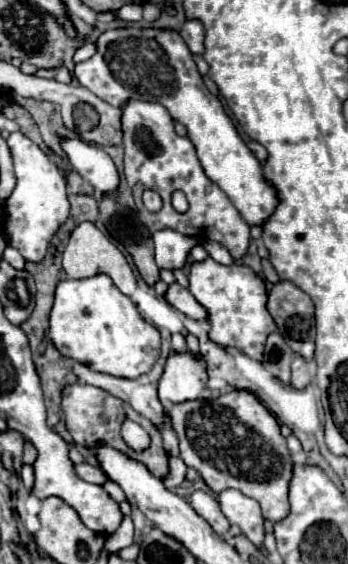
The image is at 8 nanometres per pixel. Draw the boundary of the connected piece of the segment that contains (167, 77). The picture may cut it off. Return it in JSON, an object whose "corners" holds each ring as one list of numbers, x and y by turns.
{"corners":[[131,26,131,28,117,28,117,30,103,32,97,38,95,46,97,46,97,52,87,62,81,62,75,66,73,78,83,88,91,90,93,94,97,94,99,98,103,98,105,102,109,102,117,108,125,106,129,100,147,100,147,102,163,104,169,110,171,118,181,122,187,128,189,140,193,142,193,146,197,150,197,156,199,156,199,162,201,162,205,174,229,196,229,200,233,202,233,206,239,210,239,214,245,218,245,222,249,226,255,226,255,224,261,226,273,214,273,210,277,206,277,194,269,186,269,182,263,178,261,164,257,162,257,158,253,158,251,150,247,148,243,138,237,134,237,128,231,122,231,118,227,116,219,98,207,90,207,86,197,70,197,64,193,60,193,54,187,48,181,34,175,30,165,30,165,28,135,28,135,26]]}

